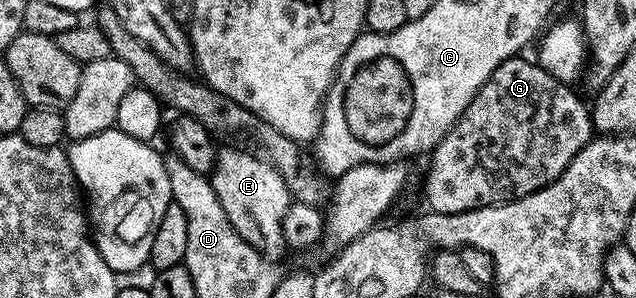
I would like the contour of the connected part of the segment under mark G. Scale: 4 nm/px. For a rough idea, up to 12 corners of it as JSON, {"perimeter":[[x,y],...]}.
{"perimeter":[[502,61],[430,152],[427,210],[553,183],[592,113],[539,62]]}

